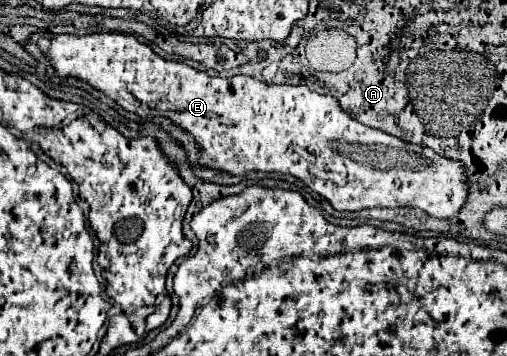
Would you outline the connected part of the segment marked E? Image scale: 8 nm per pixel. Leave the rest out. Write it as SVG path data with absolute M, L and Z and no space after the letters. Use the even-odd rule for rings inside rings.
M98 32L88 36L58 34L44 50L60 78L78 78L98 92L110 96L120 108L144 118L166 116L184 128L200 146L200 166L244 176L246 172L290 174L326 198L338 212L358 212L364 208L398 208L412 206L436 218L450 218L460 212L466 202L464 168L446 156L438 156L430 148L412 146L382 130L368 128L350 118L332 96L312 92L308 86L274 86L252 76L238 74L234 78L208 76L182 62L168 62L140 44L132 34Z

